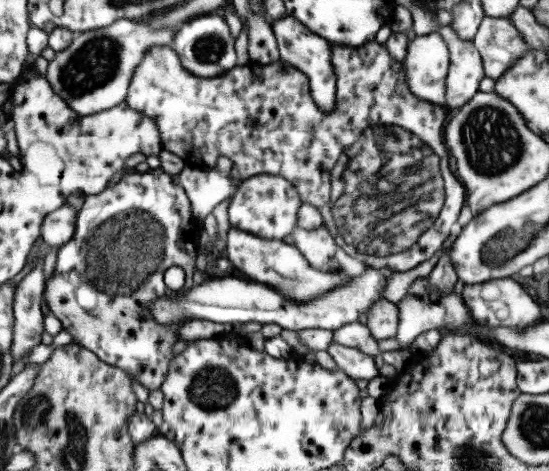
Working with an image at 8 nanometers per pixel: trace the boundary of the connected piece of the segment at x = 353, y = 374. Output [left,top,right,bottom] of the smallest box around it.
[325,341,379,382]

